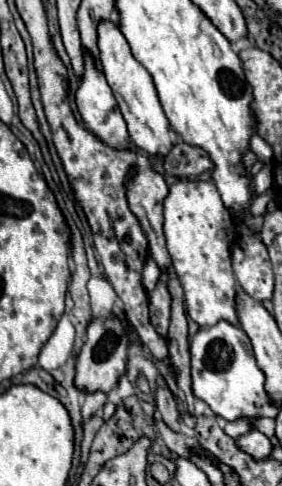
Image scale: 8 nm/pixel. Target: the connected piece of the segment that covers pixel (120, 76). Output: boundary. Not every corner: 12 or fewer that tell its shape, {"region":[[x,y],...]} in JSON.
{"region":[[98,23],[104,77],[130,139],[150,155],[176,143],[152,77],[118,25]]}

